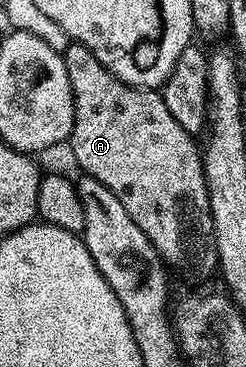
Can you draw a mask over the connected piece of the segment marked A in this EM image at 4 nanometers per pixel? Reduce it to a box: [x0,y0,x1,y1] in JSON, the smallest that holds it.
[62,41,218,278]

